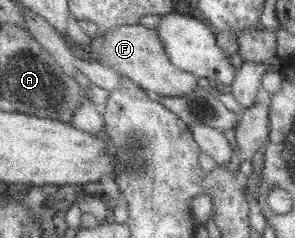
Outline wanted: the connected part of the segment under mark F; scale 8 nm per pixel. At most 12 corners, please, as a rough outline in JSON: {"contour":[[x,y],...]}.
{"contour":[[117,26],[91,60],[145,92],[183,96],[202,84],[173,66],[155,30]]}

